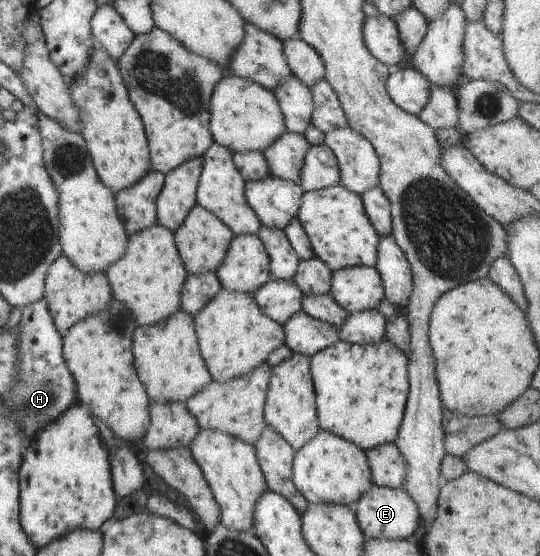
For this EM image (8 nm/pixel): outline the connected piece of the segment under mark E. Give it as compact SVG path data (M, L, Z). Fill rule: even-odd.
M372 485L353 507L363 534L376 540L404 540L415 539L420 524L420 516L416 502L402 488L393 489Z

